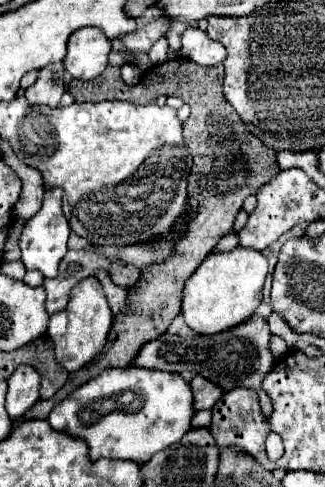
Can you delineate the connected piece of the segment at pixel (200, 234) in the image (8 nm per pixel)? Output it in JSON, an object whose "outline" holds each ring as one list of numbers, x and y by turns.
{"outline":[[177,58,177,60,169,60,169,62,163,62,159,66,153,66,147,70,147,74,141,78,139,84,135,86,127,86,121,78,121,68,119,66,107,66,103,70,103,74,99,74,95,80,71,80,67,90,75,96,77,102,101,102,101,100,123,100,123,102,131,102,131,104,155,104,155,98,161,94,161,96,179,96,185,104,189,104,191,108,191,116,189,120,183,124,183,136,185,136,185,146,189,148,189,152,193,154,193,170,191,170,191,176,189,176,189,206,193,210,193,220,189,222,187,226,187,234,183,236,183,240,175,246,173,250,173,256,165,262,165,264,153,264,149,268,143,268,141,270,141,278,139,282,129,288,129,300,131,300,131,312,125,312,125,314,119,314,119,318,113,322,113,328,109,332,109,338,107,338,107,344,105,348,101,350,101,354,93,360,93,364,85,366,83,370,79,372,71,372,69,374,69,380,67,384,49,400,39,400,25,416,23,420,29,420,29,418,47,418,49,412,65,398,69,396,75,388,79,388,81,384,85,384,89,378,95,378,99,376,103,370,107,368,125,368,131,364,131,360,135,358,137,350,149,342,149,340,155,340,159,338,167,326,171,324,171,320,181,312,181,298,183,298,183,288,185,288,185,282,191,278,191,274,197,270,197,266,201,264,201,260,205,256,211,254,211,250,215,248,215,244,225,236,229,234,229,230,233,228,233,222,235,222,235,216,237,212,243,208,243,200,251,194,255,194,263,184,271,182,277,174,279,174,279,164,275,160,275,150,267,148,257,136,251,136,251,132,247,132,247,126,239,120,239,114,231,108,231,104,227,104,225,96,223,96,223,64,219,66,211,66,211,68,203,68,191,60,183,60,183,58]]}

